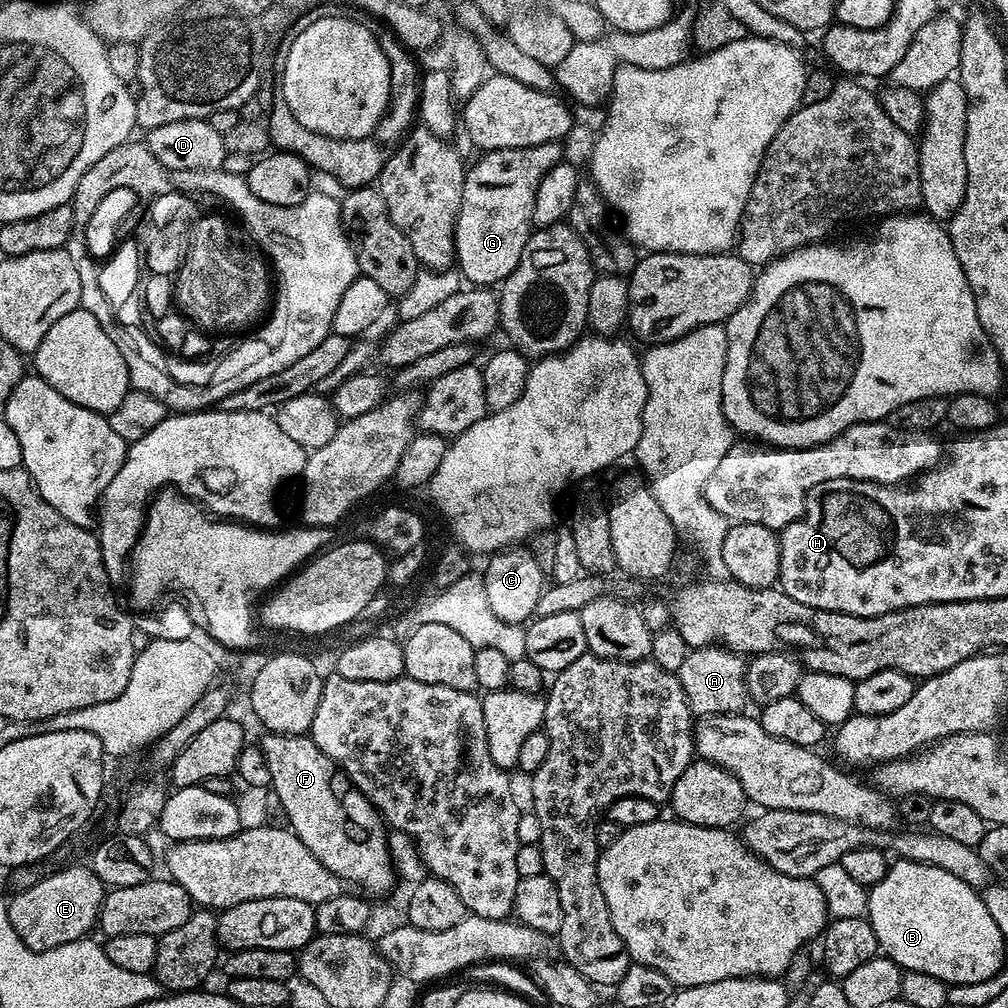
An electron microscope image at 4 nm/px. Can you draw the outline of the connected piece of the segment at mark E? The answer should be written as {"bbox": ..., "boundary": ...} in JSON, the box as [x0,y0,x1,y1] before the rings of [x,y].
{"bbox":[8,864,106,950],"boundary":[[[76,864],[61,872],[41,875],[36,883],[28,888],[19,889],[16,897],[8,900],[10,926],[22,938],[30,950],[54,950],[54,946],[66,946],[66,942],[85,939],[91,928],[97,927],[100,907],[106,895],[106,886],[92,872],[91,867]]]}

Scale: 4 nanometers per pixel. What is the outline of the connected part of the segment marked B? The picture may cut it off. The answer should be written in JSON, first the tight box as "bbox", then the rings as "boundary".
{"bbox":[867,859,1006,984],"boundary":[[[897,859],[889,863],[888,872],[873,888],[867,889],[868,915],[876,940],[883,955],[901,969],[922,974],[934,974],[934,978],[945,984],[965,984],[966,982],[986,982],[1001,968],[1005,967],[1004,944],[1006,937],[998,930],[990,910],[986,910],[983,895],[955,877],[950,870],[939,869],[936,865]]]}

